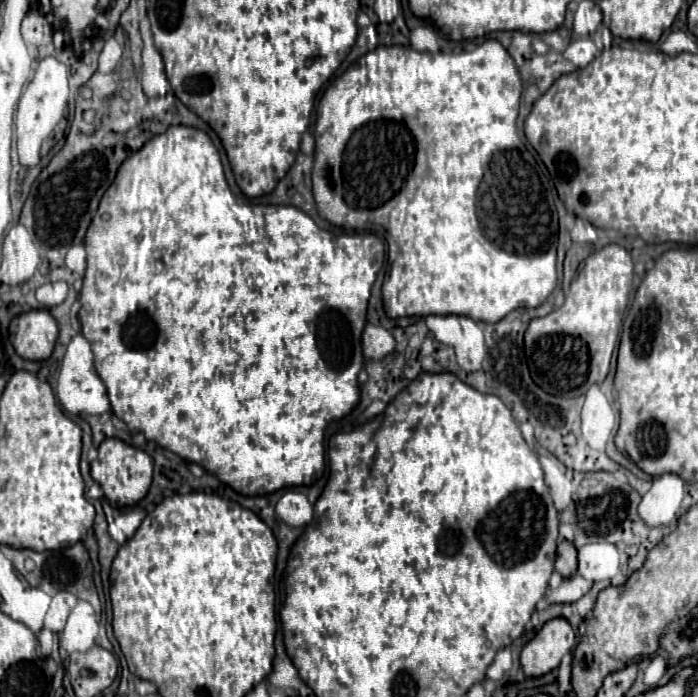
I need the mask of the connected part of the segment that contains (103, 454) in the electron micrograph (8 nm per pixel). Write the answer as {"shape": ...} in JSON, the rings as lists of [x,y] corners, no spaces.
{"shape":[[[105,439],[99,445],[99,457],[91,463],[91,477],[101,485],[107,501],[113,507],[131,507],[139,503],[149,491],[153,477],[153,459],[145,451],[131,447],[121,439]]]}

